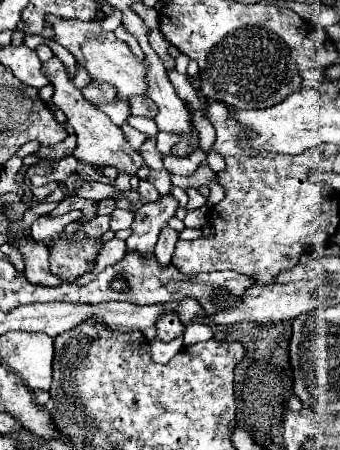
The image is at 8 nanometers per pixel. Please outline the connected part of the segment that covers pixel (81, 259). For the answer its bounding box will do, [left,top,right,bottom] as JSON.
[49,233,101,281]

